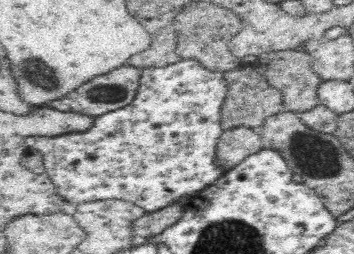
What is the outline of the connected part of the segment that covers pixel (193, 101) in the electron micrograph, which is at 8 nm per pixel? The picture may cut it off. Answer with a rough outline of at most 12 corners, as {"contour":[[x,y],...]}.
{"contour":[[194,59],[141,71],[89,131],[26,137],[64,201],[151,213],[228,172],[228,92]]}

